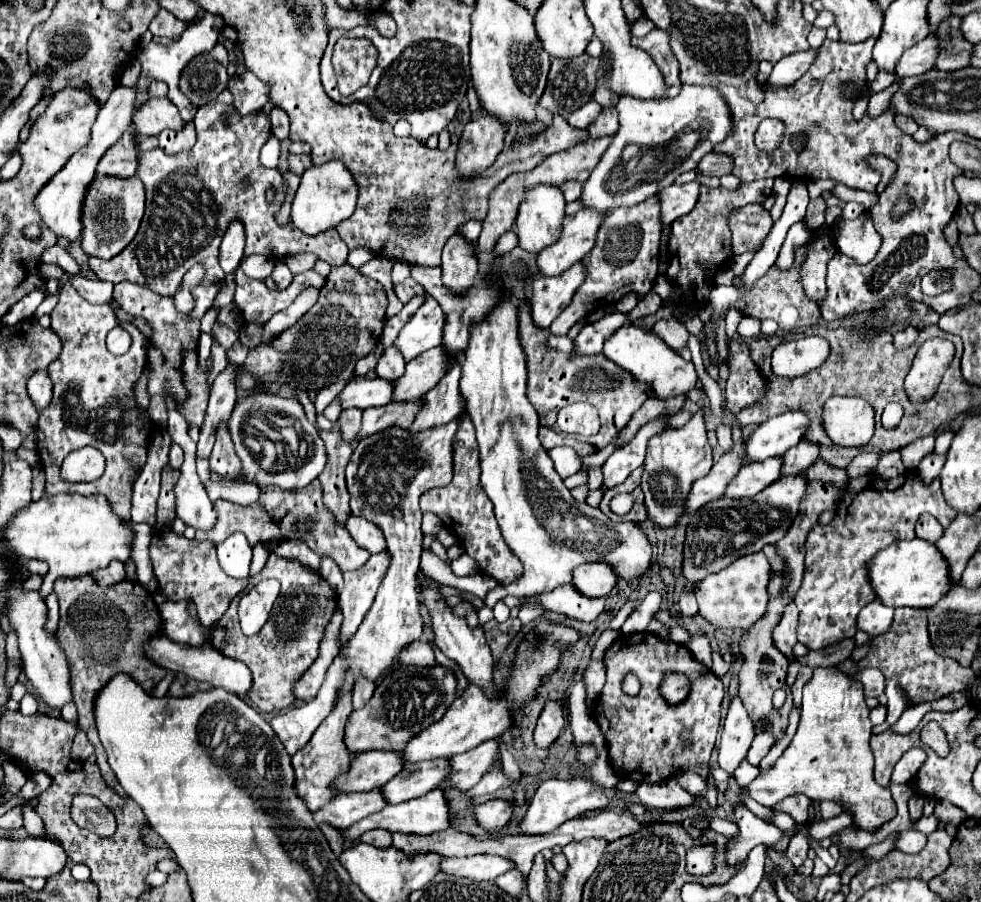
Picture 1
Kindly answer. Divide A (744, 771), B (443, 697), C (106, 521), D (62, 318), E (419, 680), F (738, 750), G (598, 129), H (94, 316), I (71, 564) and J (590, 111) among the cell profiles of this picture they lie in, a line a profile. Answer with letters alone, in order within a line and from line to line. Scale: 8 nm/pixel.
A
B E
C I
D H
F
G
J

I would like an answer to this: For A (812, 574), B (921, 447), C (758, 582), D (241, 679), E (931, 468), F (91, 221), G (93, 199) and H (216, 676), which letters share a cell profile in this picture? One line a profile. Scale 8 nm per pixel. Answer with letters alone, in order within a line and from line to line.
A
B
C
D H
E
F G

